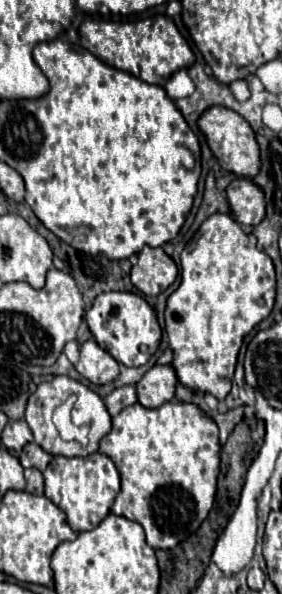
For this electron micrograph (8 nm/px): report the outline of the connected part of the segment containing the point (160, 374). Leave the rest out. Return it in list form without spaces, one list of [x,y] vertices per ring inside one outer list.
[[[170,364],[152,366],[142,376],[142,380],[136,384],[138,402],[142,406],[146,406],[146,408],[162,406],[164,402],[174,398],[176,382],[178,382],[178,378],[176,378],[176,372],[174,372],[174,368]]]

